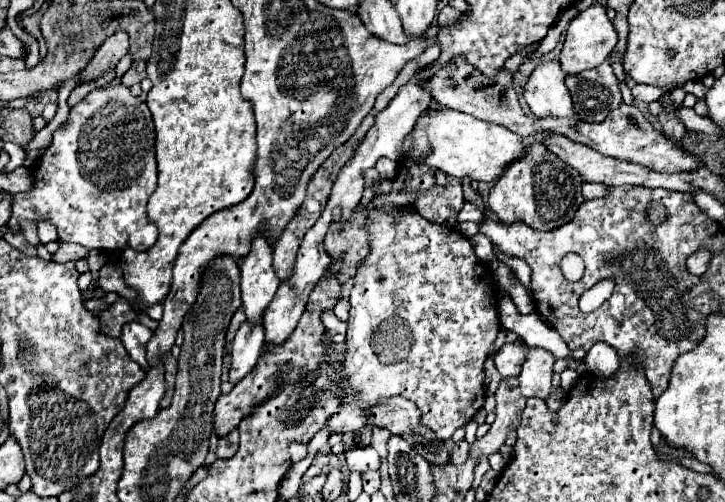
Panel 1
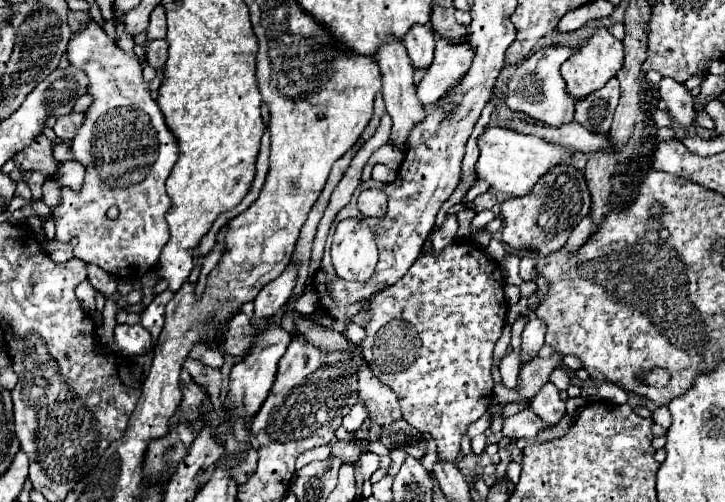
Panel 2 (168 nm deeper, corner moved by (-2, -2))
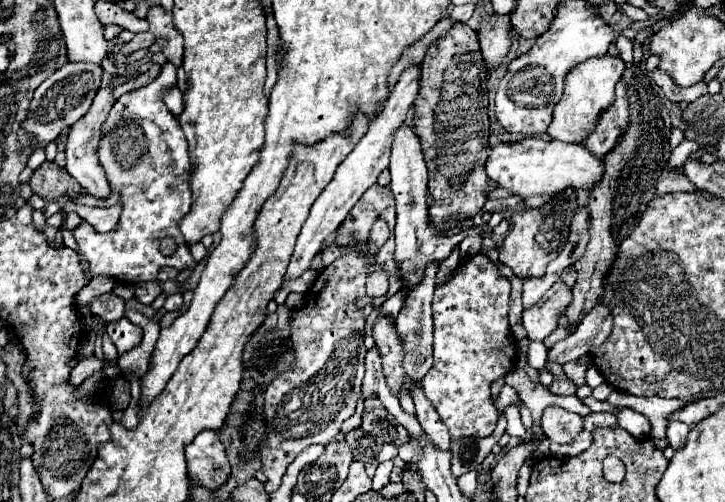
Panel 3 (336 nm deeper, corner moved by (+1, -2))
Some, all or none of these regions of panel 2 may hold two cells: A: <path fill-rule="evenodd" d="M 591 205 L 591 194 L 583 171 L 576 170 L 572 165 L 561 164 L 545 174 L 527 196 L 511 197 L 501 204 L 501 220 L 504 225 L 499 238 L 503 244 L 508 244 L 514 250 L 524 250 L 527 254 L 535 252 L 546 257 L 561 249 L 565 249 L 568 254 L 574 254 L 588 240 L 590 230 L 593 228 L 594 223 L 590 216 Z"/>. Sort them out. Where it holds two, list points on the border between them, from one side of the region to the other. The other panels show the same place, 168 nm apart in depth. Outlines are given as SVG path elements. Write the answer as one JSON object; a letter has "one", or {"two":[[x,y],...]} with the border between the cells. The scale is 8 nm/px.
{"A":{"two":[[589,211],[569,232],[569,236],[562,246],[563,248]]}}

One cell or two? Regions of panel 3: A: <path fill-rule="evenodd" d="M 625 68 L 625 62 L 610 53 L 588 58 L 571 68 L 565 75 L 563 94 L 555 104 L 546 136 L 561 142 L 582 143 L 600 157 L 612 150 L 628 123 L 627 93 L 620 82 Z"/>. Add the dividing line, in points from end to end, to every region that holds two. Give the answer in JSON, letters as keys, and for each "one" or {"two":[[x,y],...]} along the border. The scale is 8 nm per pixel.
{"A":{"two":[[619,80],[614,86],[614,99],[598,114],[594,125],[585,135],[582,142]]}}

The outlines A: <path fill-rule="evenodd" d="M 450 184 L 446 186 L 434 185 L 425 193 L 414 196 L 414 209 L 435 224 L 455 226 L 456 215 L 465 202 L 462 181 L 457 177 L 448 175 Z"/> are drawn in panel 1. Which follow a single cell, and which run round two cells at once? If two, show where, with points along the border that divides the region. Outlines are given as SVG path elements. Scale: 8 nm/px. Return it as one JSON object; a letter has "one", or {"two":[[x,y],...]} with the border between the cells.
{"A":"one"}

